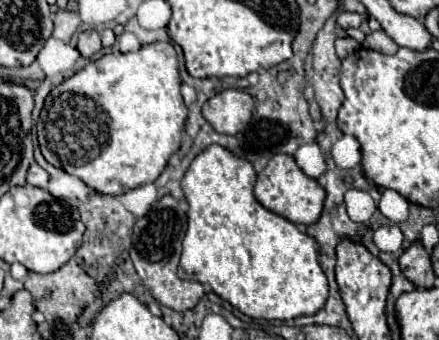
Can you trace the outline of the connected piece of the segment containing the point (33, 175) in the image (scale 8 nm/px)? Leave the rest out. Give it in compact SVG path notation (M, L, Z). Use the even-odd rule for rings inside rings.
M32 163L28 169L28 175L26 175L26 181L28 181L28 185L44 189L48 185L48 173L38 163Z

